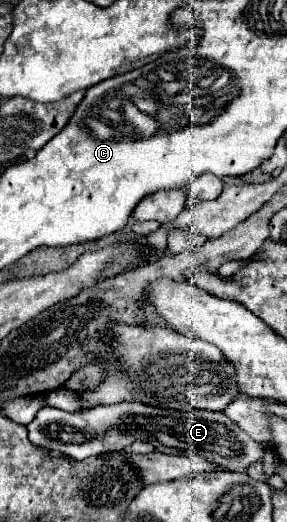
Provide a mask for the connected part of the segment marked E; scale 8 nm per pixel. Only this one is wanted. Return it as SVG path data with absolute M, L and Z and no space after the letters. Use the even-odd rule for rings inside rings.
M116 403L98 405L78 413L68 413L56 407L42 407L32 423L28 423L28 437L34 445L58 451L72 459L86 459L92 455L102 455L108 451L122 451L130 447L136 439L148 441L160 453L180 453L180 455L200 455L218 467L228 471L246 471L254 461L260 461L266 449L260 443L252 443L236 423L232 423L224 413L214 411L172 411L150 407L144 403ZM64 433L82 433L82 443L68 443Z

